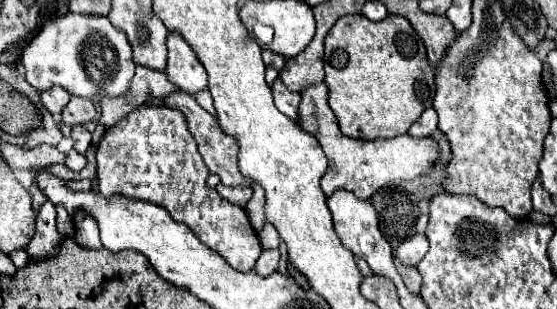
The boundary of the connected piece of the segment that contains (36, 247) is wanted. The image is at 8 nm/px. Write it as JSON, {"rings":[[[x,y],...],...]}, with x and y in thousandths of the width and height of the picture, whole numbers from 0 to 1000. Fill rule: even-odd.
{"rings":[[[81,657],[81,683],[70,683],[66,696],[66,754],[48,793],[48,819],[59,838],[81,838],[106,819],[113,767],[106,761],[99,735],[99,670],[92,657]]]}

